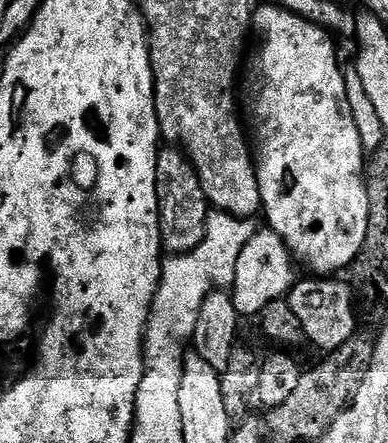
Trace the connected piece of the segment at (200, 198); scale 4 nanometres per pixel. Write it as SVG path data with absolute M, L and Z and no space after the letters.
M178 148L160 149L157 156L157 200L159 201L159 241L168 255L188 254L205 240L209 203L195 165Z

